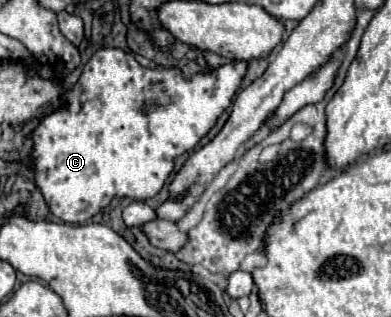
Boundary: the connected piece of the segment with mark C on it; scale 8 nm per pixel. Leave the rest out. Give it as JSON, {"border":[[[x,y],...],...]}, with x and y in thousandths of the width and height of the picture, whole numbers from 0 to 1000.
{"border":[[[263,148],[253,161],[238,167],[238,180],[223,192],[223,205],[212,211],[212,230],[202,243],[202,256],[166,287],[161,312],[171,319],[171,338],[156,338],[151,350],[120,363],[105,375],[100,401],[84,413],[84,514],[90,514],[90,565],[95,565],[95,590],[105,596],[105,609],[115,615],[115,634],[130,659],[130,672],[171,703],[217,703],[223,691],[233,691],[243,672],[253,672],[263,653],[274,653],[284,640],[289,621],[335,621],[335,628],[350,628],[350,634],[371,634],[371,628],[386,628],[396,621],[412,590],[422,584],[427,558],[437,552],[442,527],[448,527],[448,502],[463,495],[468,483],[488,476],[504,464],[504,451],[545,407],[545,394],[555,388],[560,363],[591,331],[591,312],[601,300],[601,287],[611,281],[616,268],[616,249],[627,237],[627,218],[632,205],[627,199],[586,199],[586,205],[570,205],[529,237],[499,237],[488,256],[473,256],[463,224],[448,218],[448,211],[402,211],[402,218],[376,218],[376,211],[361,211],[350,199],[350,186],[335,174],[335,167],[320,167],[309,155],[294,155],[294,148]]]}

